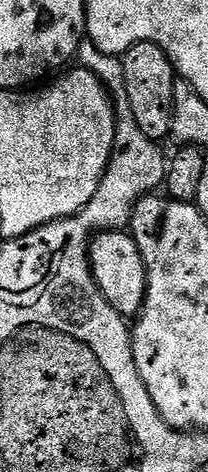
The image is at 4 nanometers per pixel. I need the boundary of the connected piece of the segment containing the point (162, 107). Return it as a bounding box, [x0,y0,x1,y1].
[120,42,179,141]

